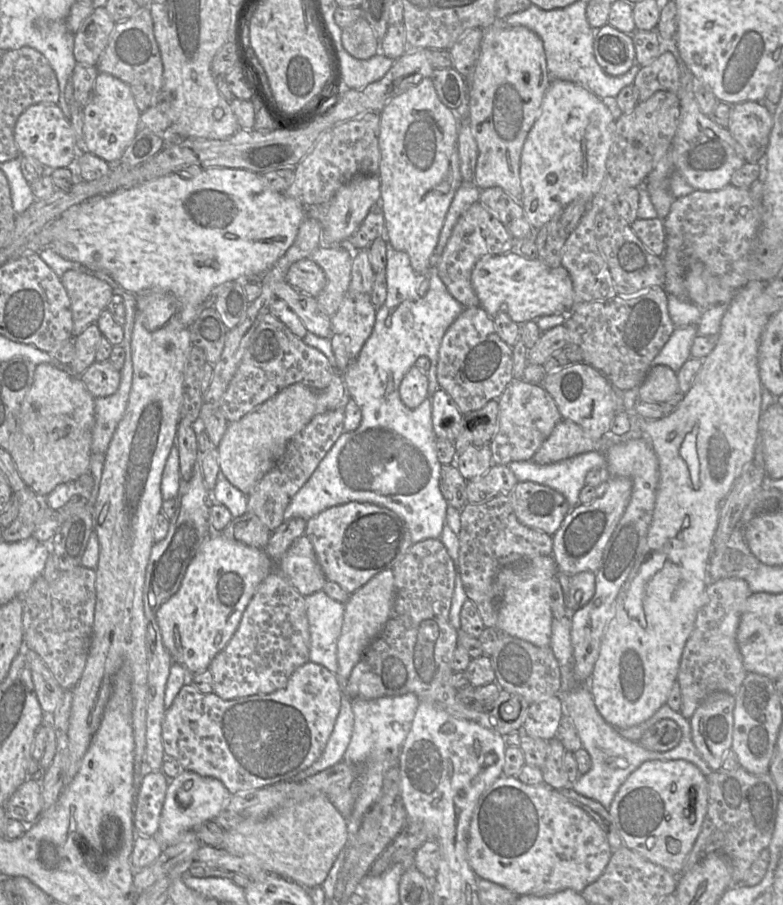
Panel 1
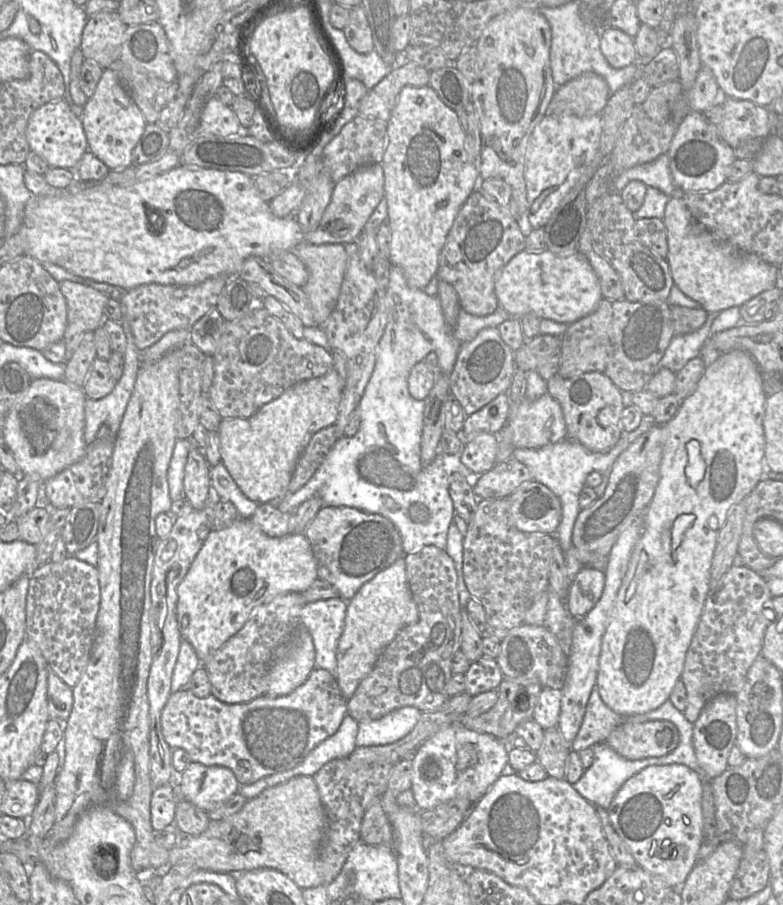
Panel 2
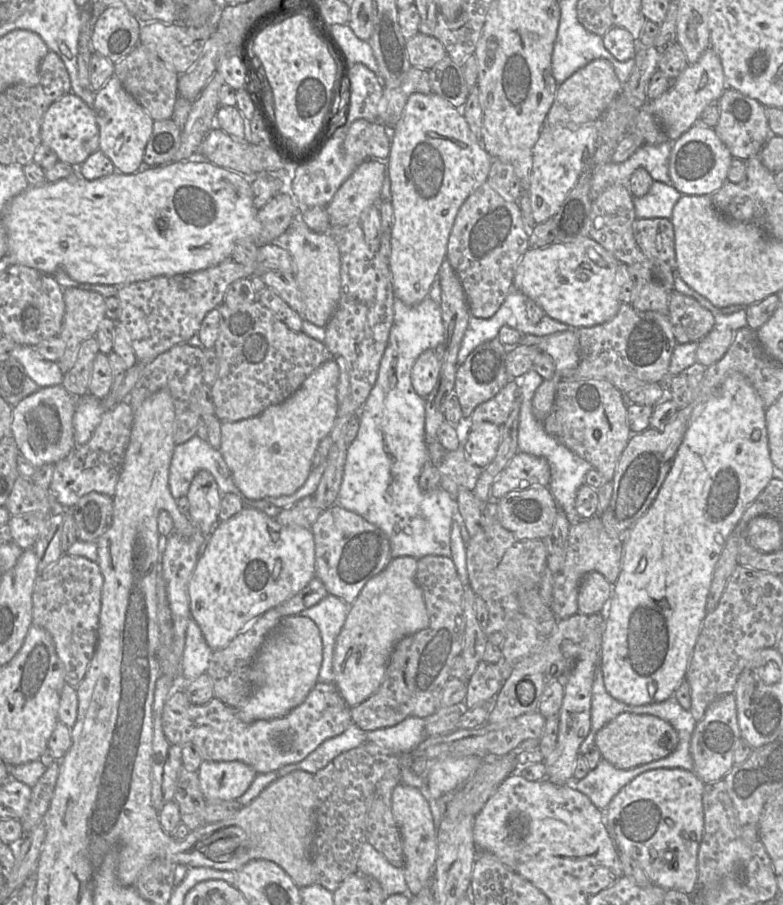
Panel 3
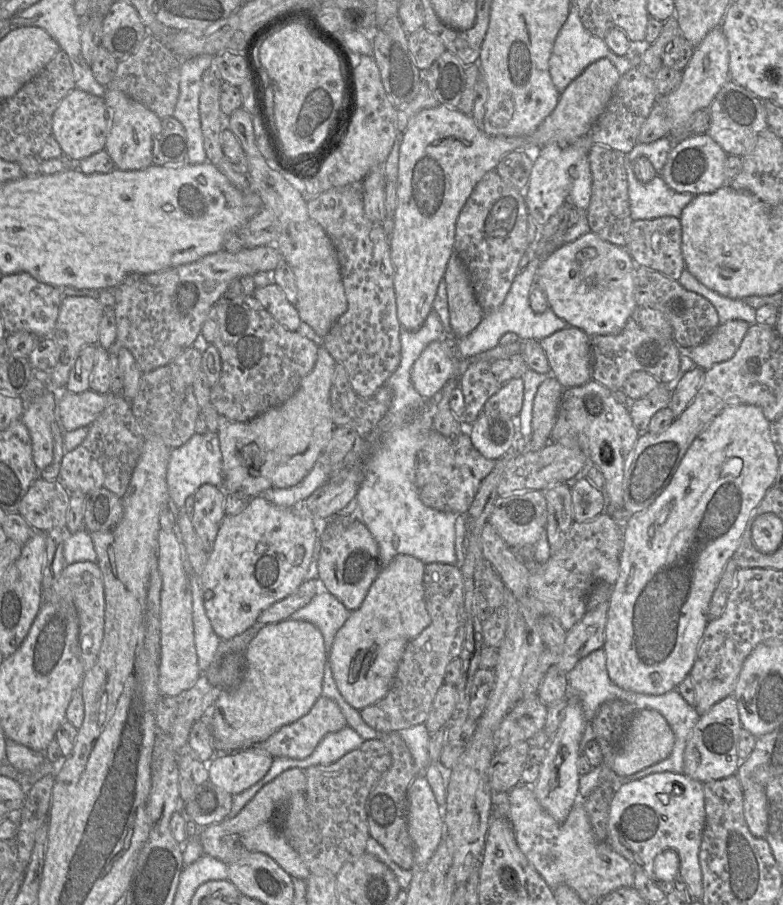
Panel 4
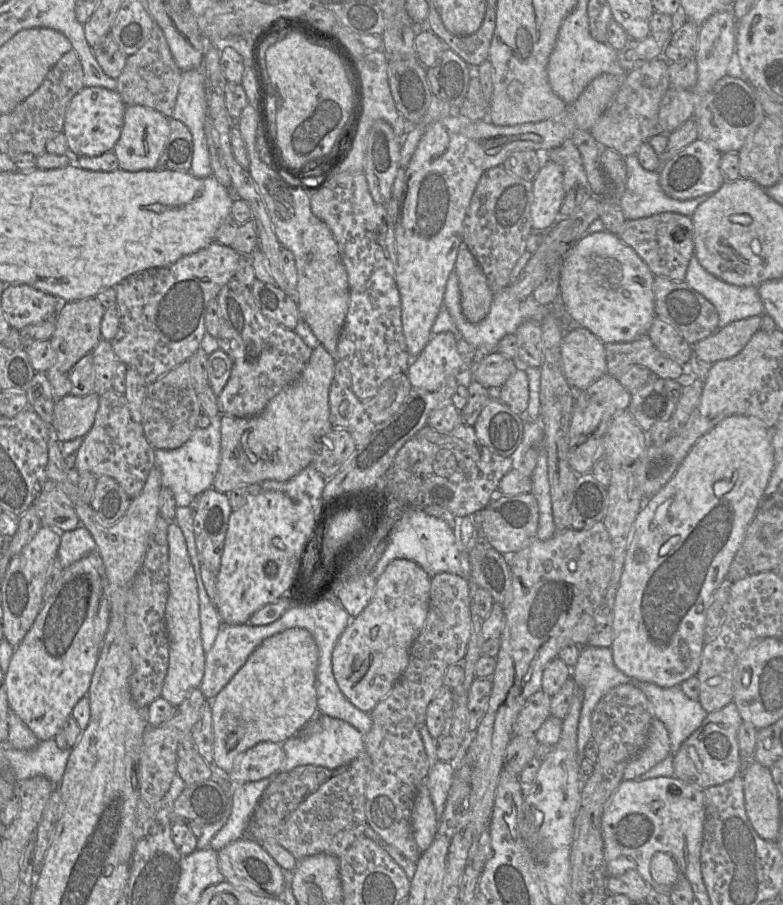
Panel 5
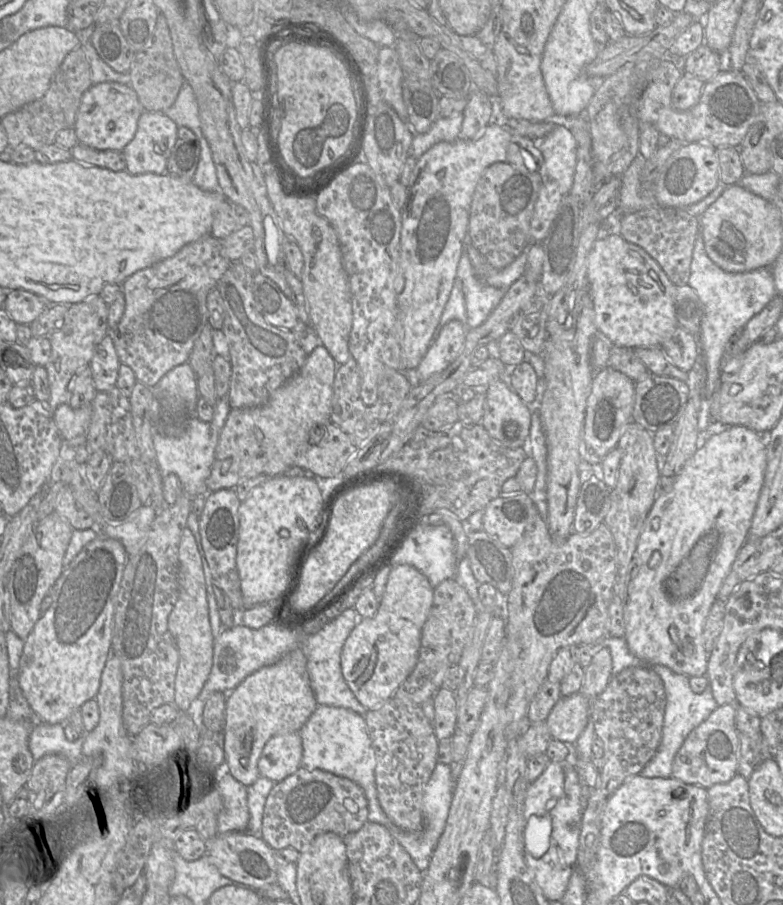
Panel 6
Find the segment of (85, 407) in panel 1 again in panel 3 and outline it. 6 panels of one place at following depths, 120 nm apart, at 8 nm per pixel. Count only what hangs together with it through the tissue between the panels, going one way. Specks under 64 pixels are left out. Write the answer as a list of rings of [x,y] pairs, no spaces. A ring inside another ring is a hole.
[[[56,385],[40,388],[13,407],[11,435],[20,453],[35,468],[56,464],[75,449],[73,416],[76,406],[77,397],[62,385]]]

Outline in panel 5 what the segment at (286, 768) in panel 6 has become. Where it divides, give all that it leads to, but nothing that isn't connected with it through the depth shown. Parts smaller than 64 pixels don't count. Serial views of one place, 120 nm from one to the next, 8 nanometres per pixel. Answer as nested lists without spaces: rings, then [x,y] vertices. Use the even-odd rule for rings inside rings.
[[[261,742],[236,758],[235,765],[226,775],[234,785],[273,778],[280,772],[284,760],[281,744]]]

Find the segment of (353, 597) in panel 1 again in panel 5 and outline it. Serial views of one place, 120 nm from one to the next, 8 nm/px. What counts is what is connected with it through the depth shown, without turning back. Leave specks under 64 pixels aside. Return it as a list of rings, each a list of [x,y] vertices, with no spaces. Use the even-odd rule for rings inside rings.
[[[397,558],[377,578],[373,597],[365,609],[352,617],[339,636],[332,652],[332,671],[337,685],[348,701],[370,713],[392,690],[405,671],[411,645],[421,632],[429,608],[431,577],[413,560]]]

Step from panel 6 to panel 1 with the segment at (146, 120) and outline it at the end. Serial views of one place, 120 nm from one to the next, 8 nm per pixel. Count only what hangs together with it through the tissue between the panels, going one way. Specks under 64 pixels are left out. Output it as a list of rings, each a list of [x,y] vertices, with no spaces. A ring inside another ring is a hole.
[[[99,73],[88,103],[83,108],[83,147],[88,152],[102,158],[110,165],[118,163],[125,151],[136,136],[141,112],[138,110],[130,86],[117,77],[108,73]]]

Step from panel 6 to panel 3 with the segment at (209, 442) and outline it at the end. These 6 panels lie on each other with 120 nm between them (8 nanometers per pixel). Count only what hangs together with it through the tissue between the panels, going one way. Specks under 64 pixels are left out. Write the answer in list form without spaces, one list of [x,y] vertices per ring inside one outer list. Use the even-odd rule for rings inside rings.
[[[194,435],[174,448],[168,475],[170,493],[174,499],[186,496],[191,481],[200,470],[207,470],[212,474],[222,494],[241,495],[220,450]]]

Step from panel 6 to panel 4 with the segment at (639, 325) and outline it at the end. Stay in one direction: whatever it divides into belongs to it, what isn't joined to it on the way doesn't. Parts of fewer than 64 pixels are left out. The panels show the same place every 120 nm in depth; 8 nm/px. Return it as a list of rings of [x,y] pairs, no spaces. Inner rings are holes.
[[[589,231],[553,252],[538,268],[536,284],[545,292],[549,308],[570,326],[583,330],[589,336],[617,335],[638,307],[634,298],[636,267],[626,248],[611,244]]]

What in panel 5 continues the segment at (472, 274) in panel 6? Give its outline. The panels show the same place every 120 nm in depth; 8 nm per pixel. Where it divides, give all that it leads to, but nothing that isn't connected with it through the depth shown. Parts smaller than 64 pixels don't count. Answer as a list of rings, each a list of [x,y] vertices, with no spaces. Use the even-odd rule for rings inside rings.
[[[453,269],[446,284],[443,304],[454,319],[461,337],[478,351],[479,357],[497,349],[500,340],[507,334],[515,334],[518,327],[523,322],[535,321],[541,323],[552,311],[552,307],[538,304],[533,299],[533,296],[530,296],[523,301],[518,301],[513,296],[513,291],[509,284],[505,289],[493,295],[493,300],[487,316],[478,323],[471,323],[462,314],[460,299],[461,294],[458,277]]]

